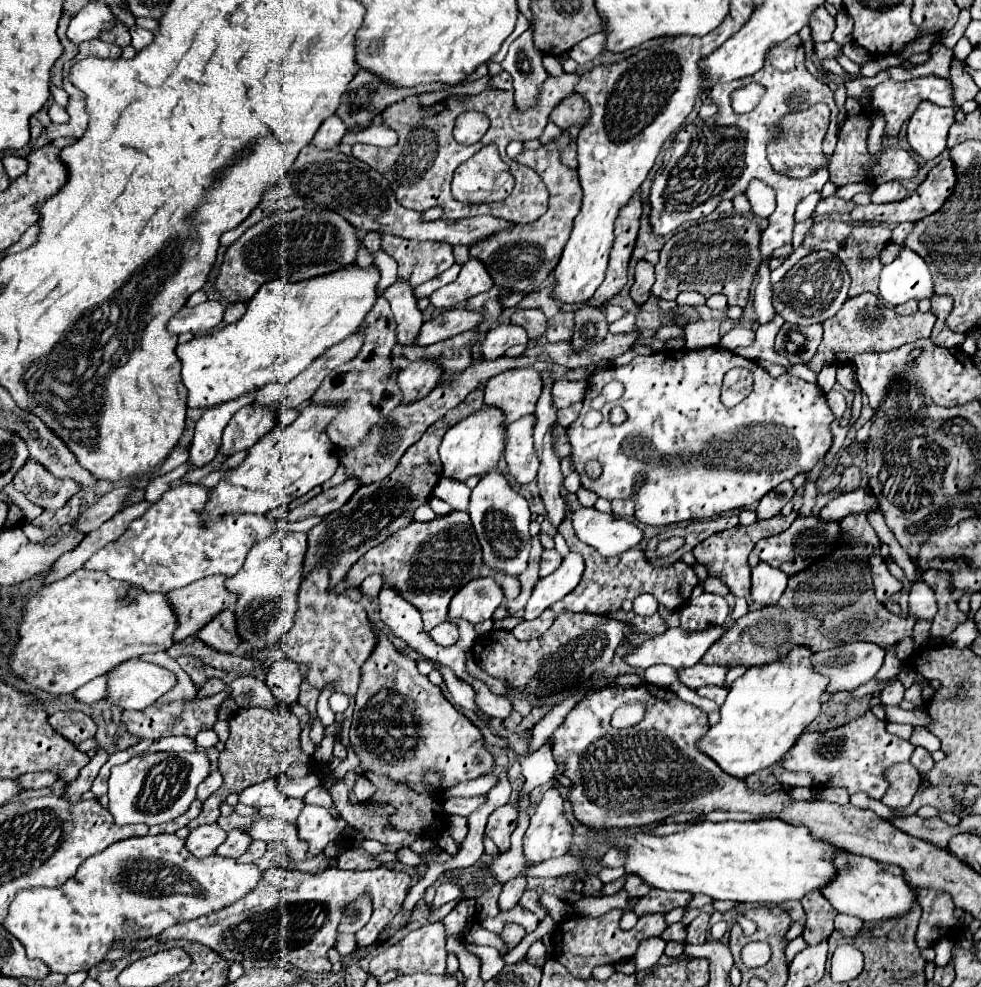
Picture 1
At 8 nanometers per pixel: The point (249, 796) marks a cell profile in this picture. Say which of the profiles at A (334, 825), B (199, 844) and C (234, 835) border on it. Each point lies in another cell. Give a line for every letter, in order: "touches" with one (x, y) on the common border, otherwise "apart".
A: apart
B: apart
C: apart

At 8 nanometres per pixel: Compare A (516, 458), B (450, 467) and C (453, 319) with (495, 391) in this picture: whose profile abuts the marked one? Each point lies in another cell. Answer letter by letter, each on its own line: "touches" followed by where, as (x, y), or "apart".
A: touches (521, 417)
B: touches (500, 409)
C: apart

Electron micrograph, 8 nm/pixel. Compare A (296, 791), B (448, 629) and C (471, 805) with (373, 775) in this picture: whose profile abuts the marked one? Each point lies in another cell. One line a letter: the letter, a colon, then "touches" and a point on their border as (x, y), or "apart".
A: apart
B: apart
C: touches (443, 807)

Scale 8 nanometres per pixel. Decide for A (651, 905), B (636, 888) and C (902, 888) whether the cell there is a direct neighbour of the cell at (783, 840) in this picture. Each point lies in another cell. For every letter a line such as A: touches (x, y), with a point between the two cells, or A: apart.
A: touches (673, 890)
B: touches (642, 880)
C: touches (837, 866)

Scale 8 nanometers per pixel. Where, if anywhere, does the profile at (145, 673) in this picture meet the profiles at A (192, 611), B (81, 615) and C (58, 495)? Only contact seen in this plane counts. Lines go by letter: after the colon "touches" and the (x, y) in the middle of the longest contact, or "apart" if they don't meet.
A: apart
B: touches (124, 661)
C: apart

